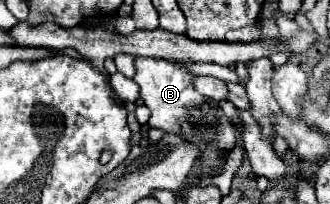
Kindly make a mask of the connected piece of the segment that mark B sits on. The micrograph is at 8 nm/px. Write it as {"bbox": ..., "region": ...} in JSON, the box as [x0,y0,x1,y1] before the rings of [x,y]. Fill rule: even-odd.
{"bbox":[135,57,235,173],"region":[[[135,57],[135,67],[137,67],[135,83],[141,87],[141,99],[145,107],[151,111],[149,127],[163,129],[165,133],[183,133],[183,137],[191,137],[191,141],[199,141],[199,145],[205,141],[203,157],[199,157],[205,159],[201,161],[201,167],[205,173],[211,173],[211,169],[219,169],[225,161],[223,155],[235,147],[235,127],[227,117],[223,117],[219,105],[211,103],[207,97],[199,95],[193,89],[191,85],[193,75],[179,63]],[[203,109],[215,109],[215,111],[203,111]]]}

